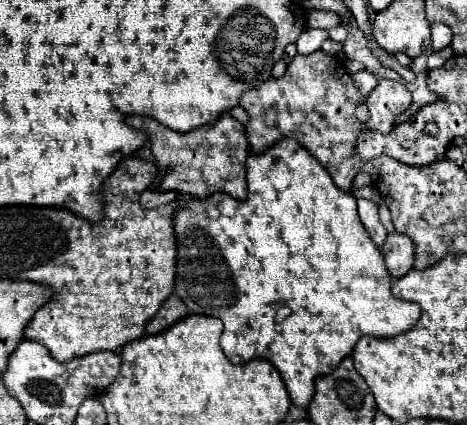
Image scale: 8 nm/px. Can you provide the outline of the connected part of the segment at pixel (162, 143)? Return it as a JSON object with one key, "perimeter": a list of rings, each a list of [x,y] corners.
{"perimeter":[[[220,114],[220,118],[216,120],[216,124],[206,124],[200,126],[196,130],[190,132],[176,132],[170,130],[166,126],[162,126],[160,122],[142,122],[140,130],[146,130],[148,134],[148,144],[150,150],[154,152],[158,170],[164,174],[160,180],[160,190],[178,190],[182,194],[192,194],[192,196],[208,196],[214,190],[218,192],[226,192],[232,198],[246,198],[246,166],[244,160],[248,156],[248,146],[246,146],[246,136],[244,136],[244,126],[238,124],[234,118],[226,114]]]}

